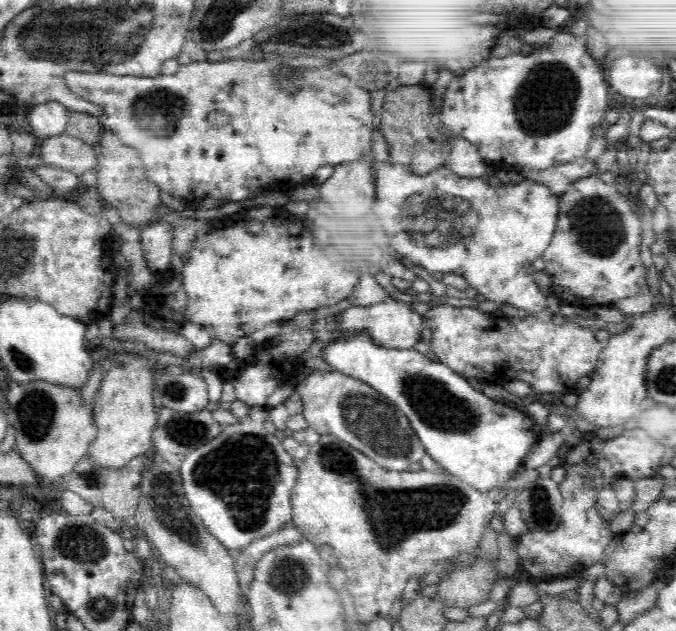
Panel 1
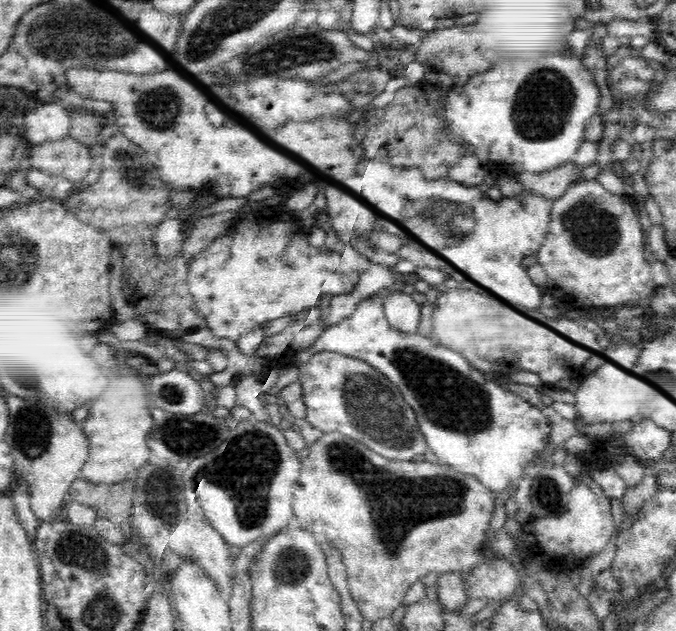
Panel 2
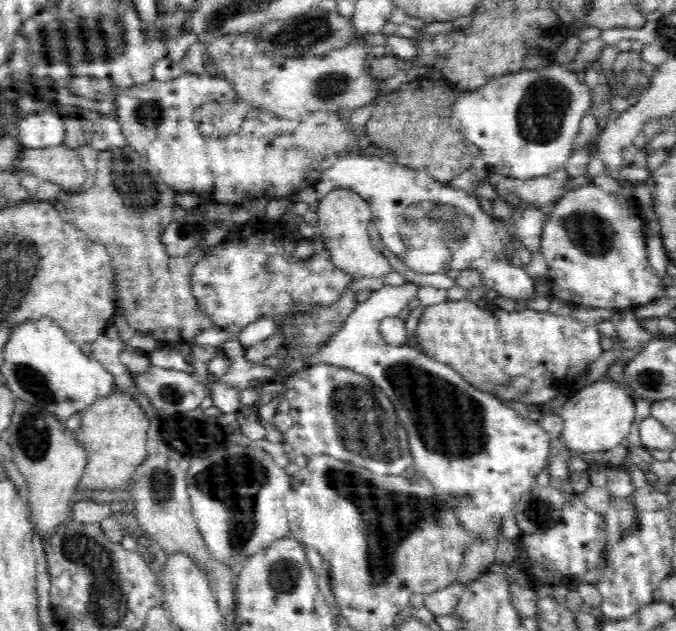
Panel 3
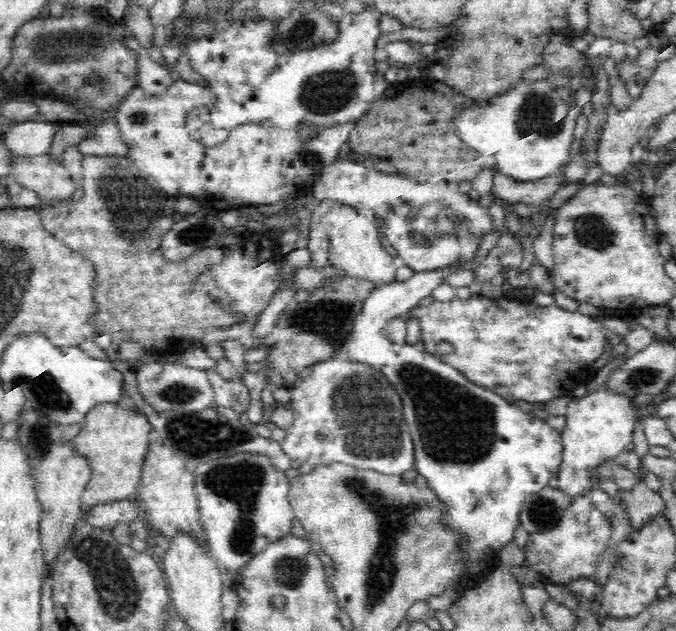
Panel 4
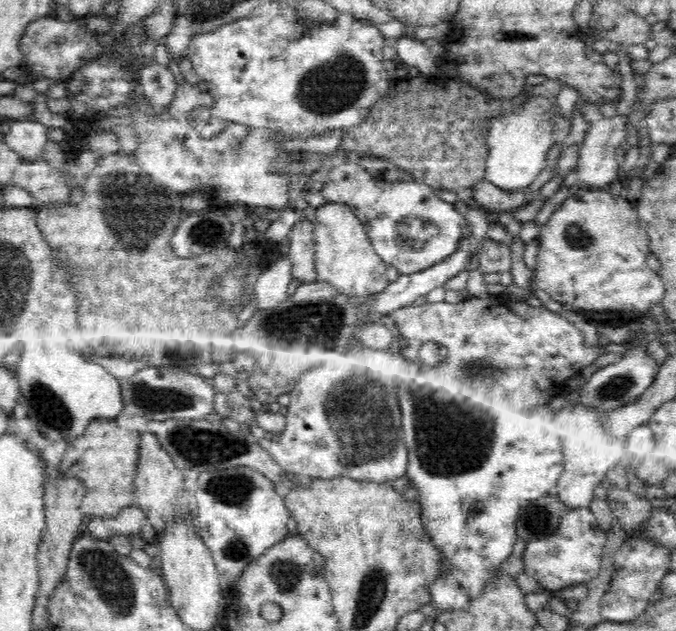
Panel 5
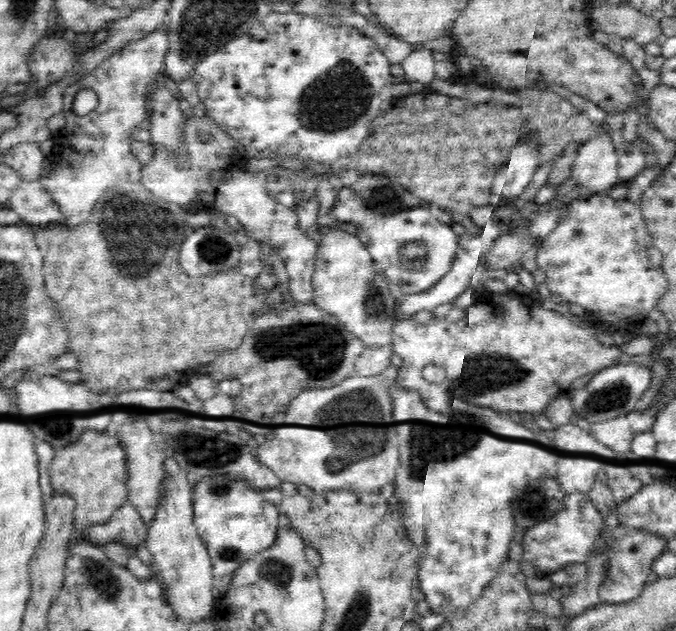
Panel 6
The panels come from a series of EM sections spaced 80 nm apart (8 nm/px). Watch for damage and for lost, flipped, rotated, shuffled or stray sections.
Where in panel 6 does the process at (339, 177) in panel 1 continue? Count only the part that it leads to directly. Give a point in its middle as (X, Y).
(344, 284)

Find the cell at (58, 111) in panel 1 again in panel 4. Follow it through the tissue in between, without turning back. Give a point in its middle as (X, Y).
(29, 139)

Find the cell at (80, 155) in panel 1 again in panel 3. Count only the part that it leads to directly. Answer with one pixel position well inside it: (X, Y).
(60, 164)

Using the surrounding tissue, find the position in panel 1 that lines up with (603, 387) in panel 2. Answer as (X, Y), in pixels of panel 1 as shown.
(594, 403)

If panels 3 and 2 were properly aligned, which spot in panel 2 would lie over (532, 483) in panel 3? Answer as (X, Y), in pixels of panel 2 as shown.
(540, 469)

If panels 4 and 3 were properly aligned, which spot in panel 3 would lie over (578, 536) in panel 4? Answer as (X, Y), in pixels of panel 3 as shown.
(571, 540)

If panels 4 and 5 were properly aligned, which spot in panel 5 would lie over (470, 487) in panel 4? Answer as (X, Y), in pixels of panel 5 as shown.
(468, 492)

